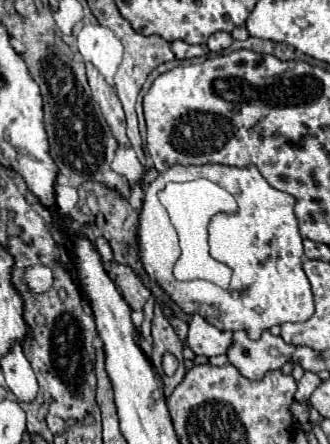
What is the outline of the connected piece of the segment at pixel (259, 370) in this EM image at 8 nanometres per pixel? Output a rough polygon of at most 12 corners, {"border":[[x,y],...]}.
{"border":[[235,332],[227,356],[245,378],[283,368],[295,346]]}

